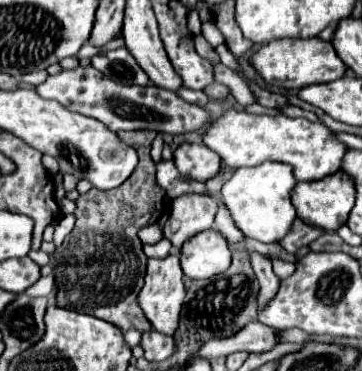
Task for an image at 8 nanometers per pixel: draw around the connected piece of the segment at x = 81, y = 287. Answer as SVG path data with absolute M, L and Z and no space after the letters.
M118 131L128 133L128 145L138 153L138 167L134 175L118 189L100 191L90 189L80 195L80 209L74 211L76 225L56 251L56 305L78 313L94 315L102 321L116 325L120 331L136 329L150 331L150 321L138 307L138 291L142 289L142 275L146 275L148 257L142 251L138 231L160 219L164 209L166 191L158 187L154 175L154 161L150 157L150 143L156 131Z

